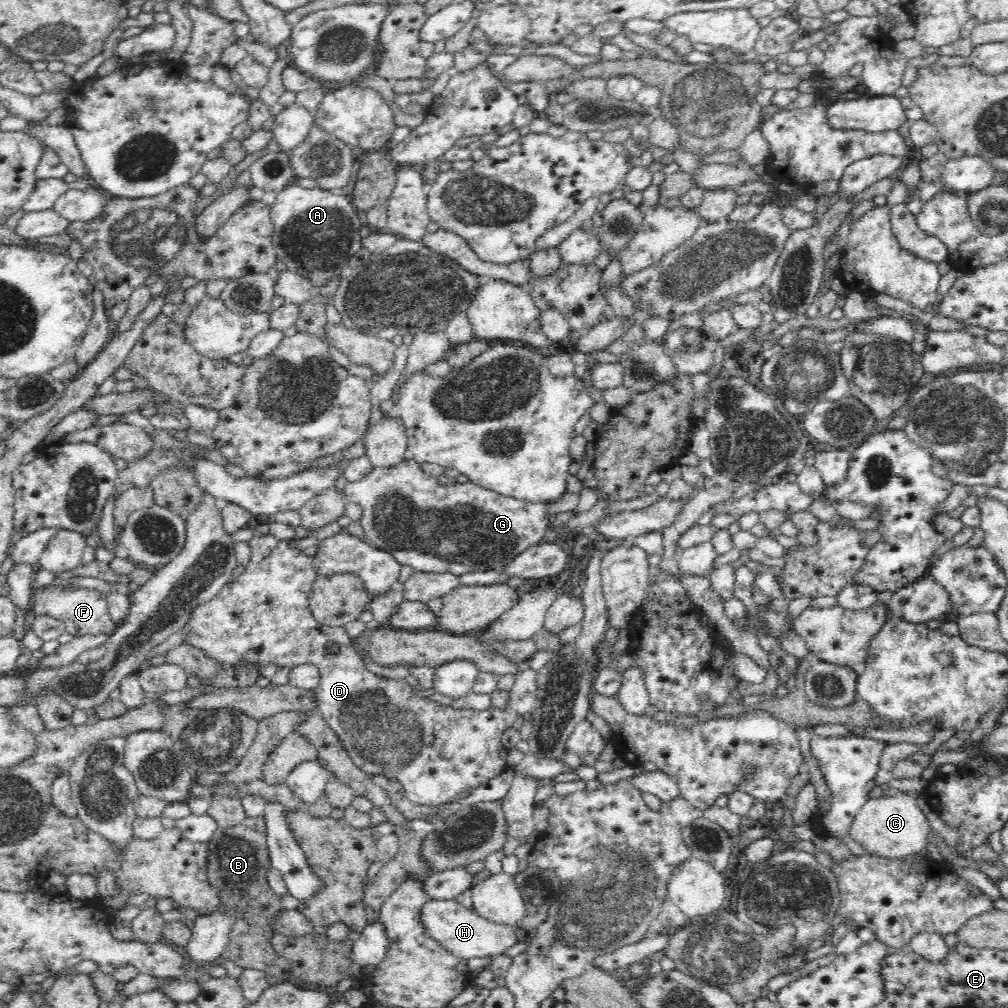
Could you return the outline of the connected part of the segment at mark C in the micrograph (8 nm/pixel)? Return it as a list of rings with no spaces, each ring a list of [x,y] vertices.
[[[898,792],[895,796],[868,798],[854,815],[848,835],[866,852],[883,858],[904,859],[926,849],[930,824],[922,809],[917,805],[917,796]]]

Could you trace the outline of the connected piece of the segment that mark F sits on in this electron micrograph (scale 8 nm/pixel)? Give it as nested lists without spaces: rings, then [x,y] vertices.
[[[54,582],[52,585],[44,586],[34,590],[32,598],[32,615],[46,615],[61,620],[65,624],[65,631],[74,636],[85,634],[106,633],[112,634],[118,626],[110,615],[107,603],[107,593],[90,590],[83,587]]]

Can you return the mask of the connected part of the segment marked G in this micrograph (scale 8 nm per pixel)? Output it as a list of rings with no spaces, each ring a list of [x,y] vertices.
[[[407,455],[390,467],[372,467],[367,475],[348,481],[344,486],[348,502],[362,508],[360,524],[370,546],[389,552],[399,563],[410,566],[414,573],[450,571],[455,575],[479,570],[502,570],[530,546],[550,537],[549,503],[503,495],[497,490],[466,483],[440,484],[438,477],[428,474],[422,465]]]

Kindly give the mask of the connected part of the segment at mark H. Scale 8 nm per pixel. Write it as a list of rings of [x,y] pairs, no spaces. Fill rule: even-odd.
[[[455,899],[427,900],[422,908],[422,925],[440,945],[463,959],[500,956],[518,942],[517,925],[491,921],[473,909],[462,906]]]

